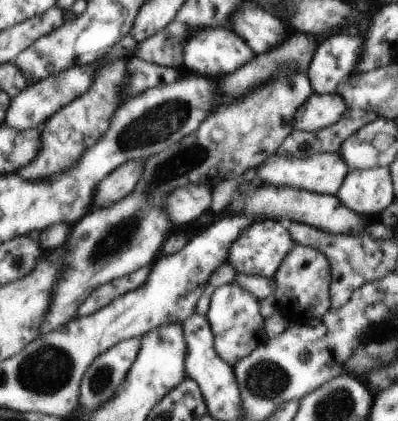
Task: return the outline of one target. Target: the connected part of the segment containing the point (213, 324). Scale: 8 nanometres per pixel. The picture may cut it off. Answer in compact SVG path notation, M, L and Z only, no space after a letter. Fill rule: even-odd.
M234 283L222 285L209 292L210 305L205 319L212 331L214 351L222 361L233 367L234 363L268 341L263 327L265 321L259 315L259 301Z

